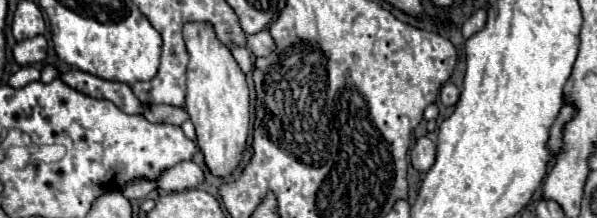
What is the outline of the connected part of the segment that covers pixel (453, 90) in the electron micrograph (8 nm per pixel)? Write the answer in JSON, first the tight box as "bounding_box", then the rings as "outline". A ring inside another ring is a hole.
{"bounding_box":[440,83,460,107],"outline":[[[444,83],[442,89],[440,89],[440,99],[446,107],[452,107],[458,101],[458,95],[460,95],[460,91],[454,83]]]}

